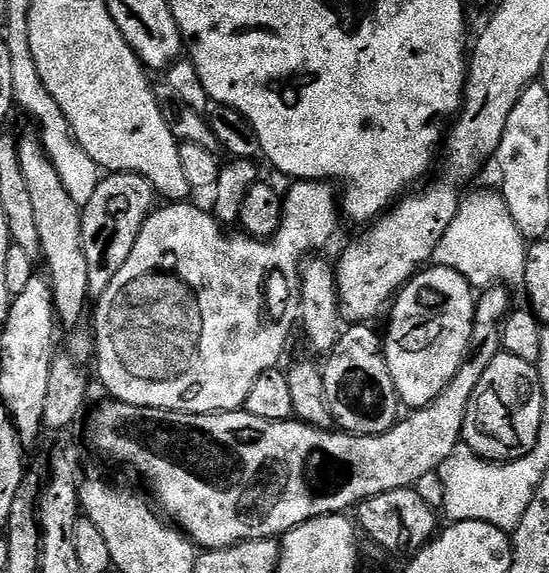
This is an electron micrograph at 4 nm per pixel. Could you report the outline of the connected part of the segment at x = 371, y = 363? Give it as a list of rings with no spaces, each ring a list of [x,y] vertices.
[[[367,322],[344,327],[337,346],[326,357],[327,365],[321,368],[325,386],[323,397],[327,400],[332,421],[352,436],[385,434],[401,416],[401,401],[395,393],[395,383],[383,354],[384,341],[371,327]]]

